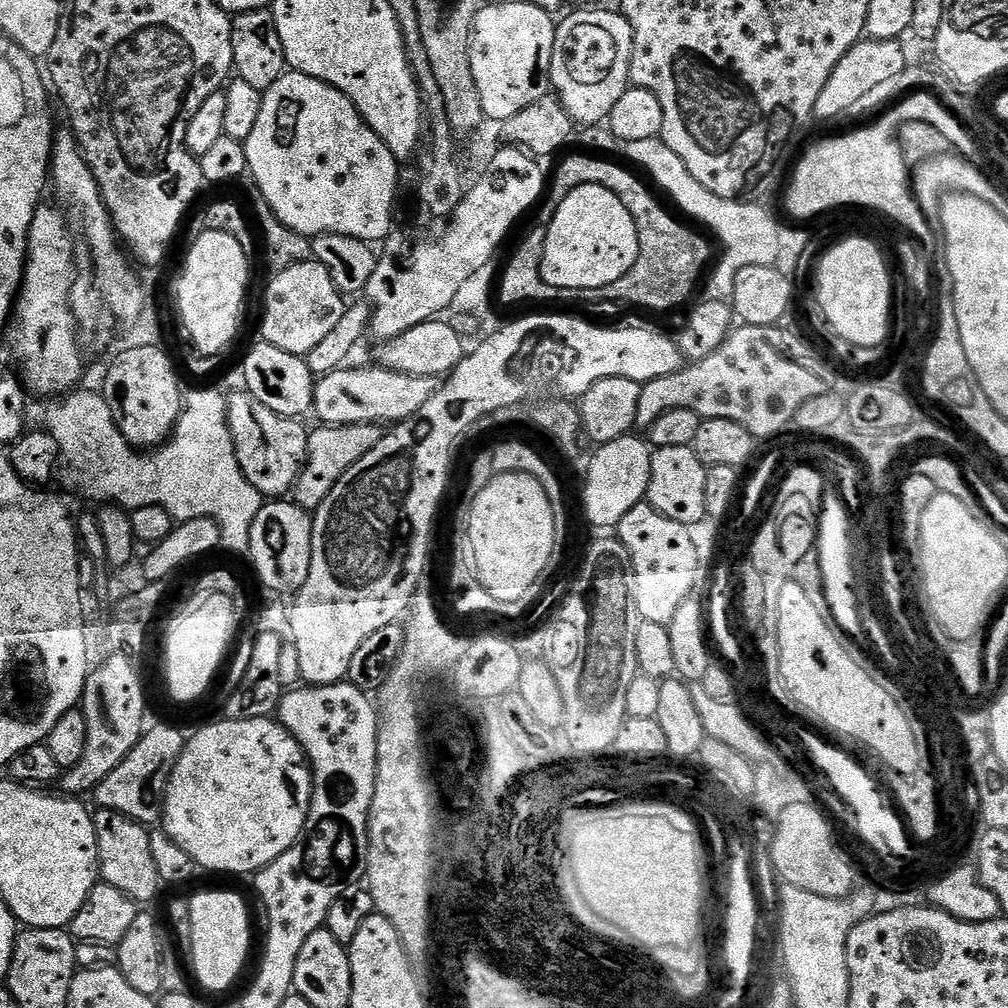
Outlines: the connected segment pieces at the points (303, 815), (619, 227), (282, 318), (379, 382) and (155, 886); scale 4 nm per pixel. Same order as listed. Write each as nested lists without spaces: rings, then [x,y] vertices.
[[[221,718],[217,724],[208,724],[205,728],[197,730],[193,736],[187,737],[182,754],[174,766],[174,770],[168,779],[168,790],[164,793],[164,814],[162,817],[162,830],[190,858],[194,858],[197,869],[208,872],[229,872],[232,876],[244,876],[255,874],[270,862],[277,860],[286,850],[290,850],[304,835],[304,824],[308,820],[308,811],[312,805],[312,770],[309,767],[308,757],[295,738],[283,727],[283,725],[272,718],[254,718],[253,720],[229,720]]]
[[[577,183],[578,186],[561,202],[548,224],[548,232],[543,233],[544,256],[540,260],[540,273],[550,286],[565,288],[573,294],[583,294],[591,288],[608,288],[622,274],[634,266],[638,258],[638,230],[630,210],[603,184]]]
[[[315,258],[290,266],[271,278],[273,280],[264,292],[264,325],[260,328],[264,335],[261,336],[263,343],[278,346],[278,350],[286,350],[295,356],[307,357],[308,352],[314,350],[314,346],[318,346],[318,342],[322,342],[322,338],[334,330],[334,326],[338,326],[338,318],[342,318],[346,307],[345,297],[334,286],[330,270],[326,270],[326,266],[322,266]]]
[[[345,366],[337,371],[329,372],[327,376],[316,380],[316,399],[314,401],[314,416],[321,425],[330,424],[378,424],[395,426],[402,420],[408,420],[438,391],[438,380],[434,376],[411,376],[401,372],[391,372],[388,368],[371,366],[372,368],[351,368]]]
[[[117,812],[95,813],[96,837],[98,838],[98,858],[100,859],[100,880],[122,890],[137,905],[148,906],[148,903],[159,894],[162,881],[158,866],[154,866],[154,854],[150,854],[150,832],[145,825],[138,823]]]

